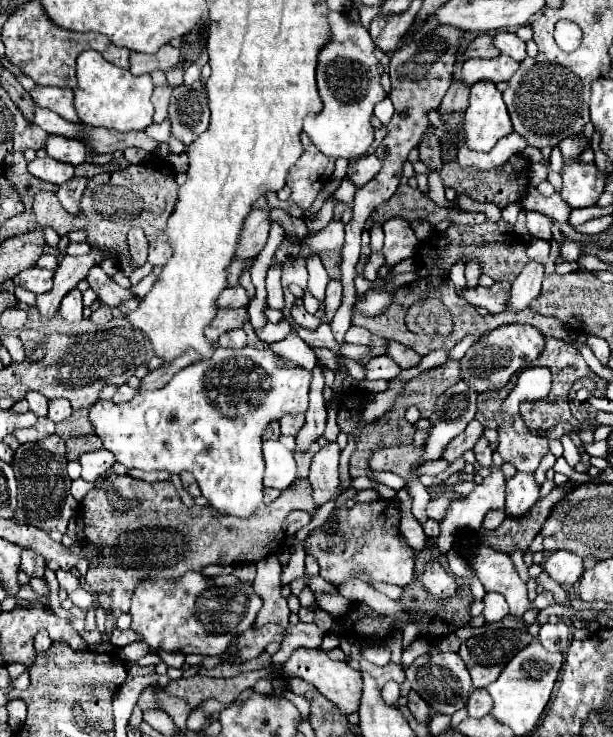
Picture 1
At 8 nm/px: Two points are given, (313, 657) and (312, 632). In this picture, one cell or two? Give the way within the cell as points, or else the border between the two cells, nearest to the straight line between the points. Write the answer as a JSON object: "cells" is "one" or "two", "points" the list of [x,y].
{"cells":"two","points":[[282,665],[285,664],[287,657],[289,657],[289,655],[291,655],[291,653],[294,652],[294,650],[297,650],[298,648],[320,648]]}

